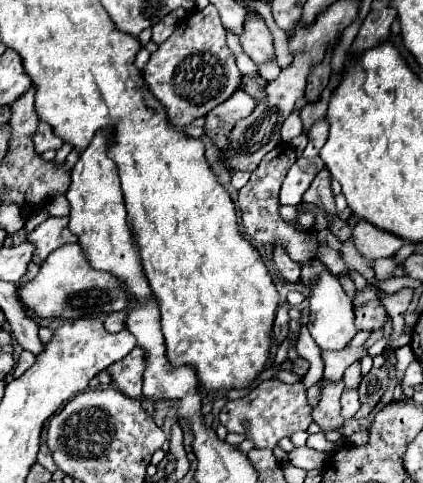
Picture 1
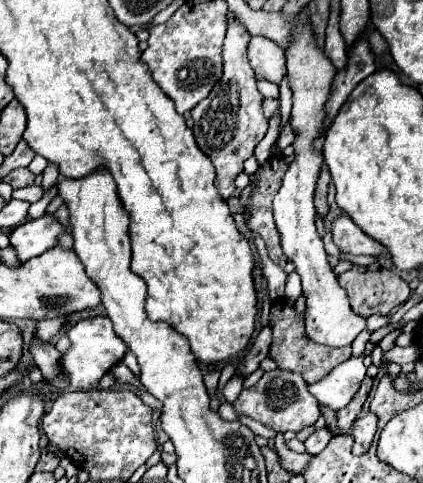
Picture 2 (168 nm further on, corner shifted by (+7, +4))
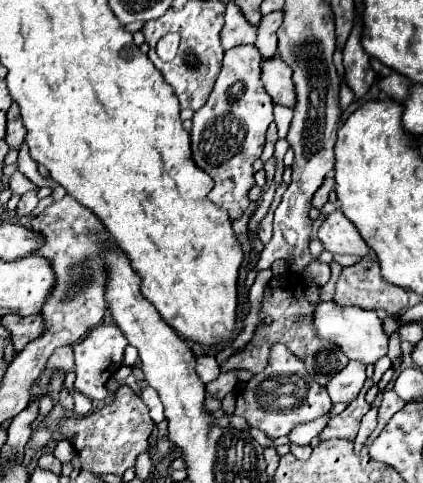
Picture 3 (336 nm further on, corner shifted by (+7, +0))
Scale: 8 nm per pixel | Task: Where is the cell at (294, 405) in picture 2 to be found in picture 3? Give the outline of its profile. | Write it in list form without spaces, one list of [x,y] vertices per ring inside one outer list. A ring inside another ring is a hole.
[[[274,345],[268,367],[254,375],[236,401],[236,415],[244,417],[250,427],[262,429],[268,437],[276,439],[288,435],[294,427],[314,421],[332,409],[330,397],[306,371],[304,363],[296,359],[284,345]]]

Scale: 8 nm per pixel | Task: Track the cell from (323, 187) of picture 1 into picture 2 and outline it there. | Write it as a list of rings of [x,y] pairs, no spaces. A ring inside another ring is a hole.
[[[324,165],[322,171],[320,171],[320,179],[318,179],[318,187],[316,187],[316,197],[314,197],[314,205],[316,205],[316,209],[318,209],[320,215],[328,213],[328,201],[326,201],[328,185],[330,185],[330,171]]]

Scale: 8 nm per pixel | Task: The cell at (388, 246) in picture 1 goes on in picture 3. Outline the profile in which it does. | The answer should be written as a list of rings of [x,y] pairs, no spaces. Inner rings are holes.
[[[334,211],[324,219],[322,227],[318,229],[318,237],[330,253],[358,257],[370,255],[370,247],[364,243],[354,223],[350,223],[342,211]]]

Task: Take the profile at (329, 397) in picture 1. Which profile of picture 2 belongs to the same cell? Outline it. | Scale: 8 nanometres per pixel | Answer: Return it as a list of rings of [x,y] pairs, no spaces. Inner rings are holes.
[[[284,299],[276,301],[270,311],[270,315],[272,315],[272,343],[270,343],[268,355],[278,363],[280,369],[296,371],[302,377],[306,377],[308,383],[316,383],[324,375],[328,375],[336,365],[340,365],[340,361],[346,361],[352,355],[352,349],[350,347],[332,349],[332,347],[324,347],[324,345],[310,341],[304,333],[304,315],[298,315],[292,305],[282,303],[282,301]]]

